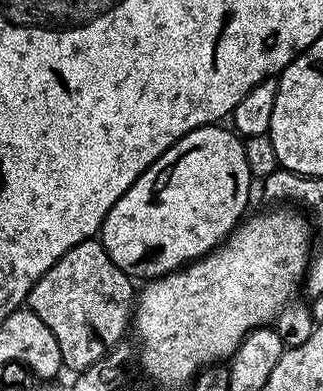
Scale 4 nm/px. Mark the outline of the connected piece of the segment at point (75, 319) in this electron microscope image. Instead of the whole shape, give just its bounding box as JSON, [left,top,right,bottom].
[26,240,137,372]

